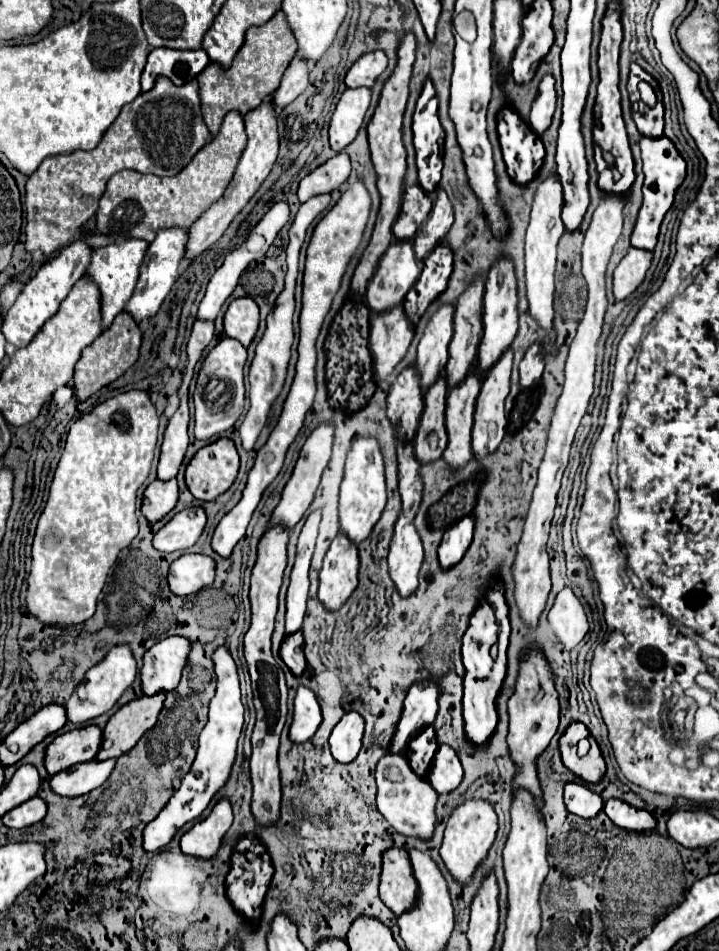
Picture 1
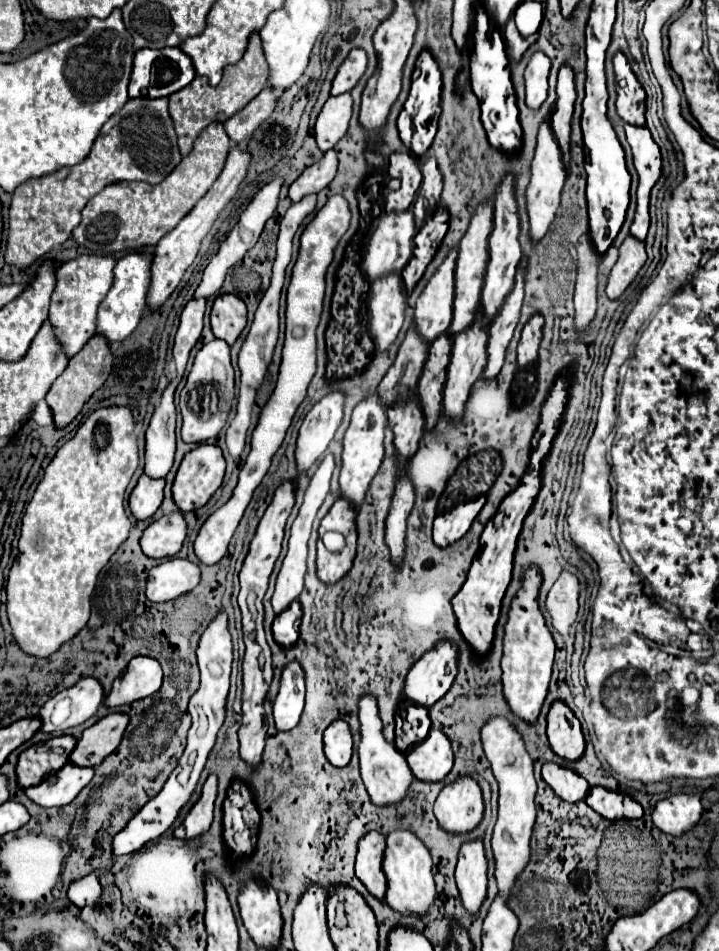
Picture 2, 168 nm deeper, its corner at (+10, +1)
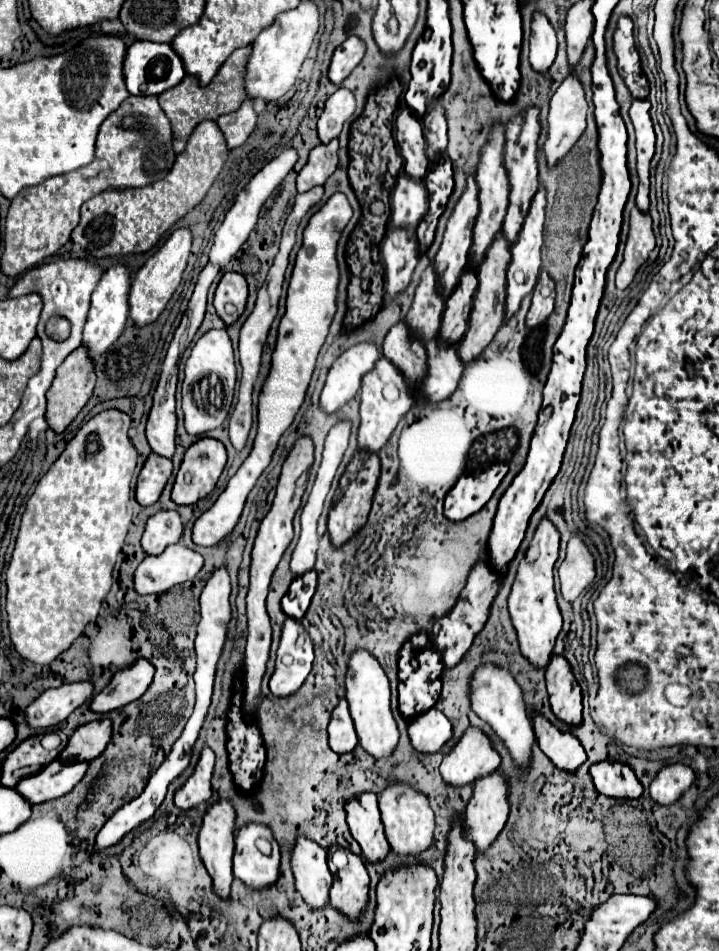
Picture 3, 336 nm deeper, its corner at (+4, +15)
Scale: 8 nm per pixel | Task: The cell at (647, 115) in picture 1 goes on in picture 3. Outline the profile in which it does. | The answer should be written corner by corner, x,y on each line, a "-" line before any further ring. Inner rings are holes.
629,16
619,18
619,26
615,30
613,42
615,42
613,50
619,60
619,64
617,64
619,74
625,80
627,88
631,90
633,98
647,98
649,82
647,82
647,76
643,74
639,52
633,42
633,22

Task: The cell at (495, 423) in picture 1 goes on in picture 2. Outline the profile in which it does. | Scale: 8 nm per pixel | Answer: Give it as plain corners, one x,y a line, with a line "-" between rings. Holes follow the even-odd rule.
519,264
517,270
517,282
515,290
507,296
507,302
501,306
501,314
495,316
495,322
489,326
489,342
487,342
487,366
483,372
485,380
495,380
501,372
505,350
513,338
513,330
519,322
519,310
523,302
523,268
525,264

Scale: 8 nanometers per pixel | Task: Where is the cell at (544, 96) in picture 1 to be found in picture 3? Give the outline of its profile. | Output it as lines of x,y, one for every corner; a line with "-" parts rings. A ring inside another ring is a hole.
535,12
531,22
531,54
529,62
537,72
545,72
555,60
557,54
557,38
551,22
545,14

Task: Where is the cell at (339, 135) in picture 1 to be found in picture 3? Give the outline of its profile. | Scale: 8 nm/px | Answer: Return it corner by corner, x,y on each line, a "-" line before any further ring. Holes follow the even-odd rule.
339,88
335,94
331,94
325,102
325,110
317,122
317,134
321,144
329,144
329,140
337,138
343,122
355,112
355,96
345,90

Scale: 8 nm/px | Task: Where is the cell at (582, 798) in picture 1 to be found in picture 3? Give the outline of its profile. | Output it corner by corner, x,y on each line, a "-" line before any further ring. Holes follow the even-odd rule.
531,712
531,722
539,748
551,758
557,768
573,772
587,760
581,742
573,734
561,732
539,712

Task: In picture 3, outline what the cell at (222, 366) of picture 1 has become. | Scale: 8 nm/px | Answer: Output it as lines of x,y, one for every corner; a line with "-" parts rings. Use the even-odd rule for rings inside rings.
209,330
203,334
185,364
185,378
181,386
181,404
185,414
185,430
187,434
199,436
223,424
229,414
233,390
235,390
237,368
233,360
233,346
225,330

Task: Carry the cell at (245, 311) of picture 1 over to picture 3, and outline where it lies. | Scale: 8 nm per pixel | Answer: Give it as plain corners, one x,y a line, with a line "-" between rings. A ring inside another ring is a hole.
225,272
215,290
215,310
225,324
233,324
247,302
247,282
239,272

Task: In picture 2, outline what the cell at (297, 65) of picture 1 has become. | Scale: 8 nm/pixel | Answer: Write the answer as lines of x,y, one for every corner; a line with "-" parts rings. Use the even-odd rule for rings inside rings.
265,86
261,90
261,94
257,94
257,98
251,100
249,106
245,106
239,114
225,120
223,124
225,124
225,130
227,130
229,138
235,144
245,142
245,138
251,136
255,132
255,128
271,116
271,112
277,106
279,94
281,94
281,90
273,90
271,86

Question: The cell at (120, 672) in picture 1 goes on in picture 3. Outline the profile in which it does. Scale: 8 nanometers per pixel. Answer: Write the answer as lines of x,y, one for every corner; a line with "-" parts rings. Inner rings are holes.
73,682
45,690
37,700
33,700
25,708
25,720
29,728
55,728
77,706
87,702
91,692
93,686
89,682

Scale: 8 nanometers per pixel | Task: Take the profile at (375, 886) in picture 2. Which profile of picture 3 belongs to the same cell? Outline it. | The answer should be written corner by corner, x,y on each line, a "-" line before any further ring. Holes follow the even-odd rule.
359,794
345,800
347,826
351,836
359,842
363,858
367,862
383,860
389,852
389,842
385,840
381,814
377,812
377,794

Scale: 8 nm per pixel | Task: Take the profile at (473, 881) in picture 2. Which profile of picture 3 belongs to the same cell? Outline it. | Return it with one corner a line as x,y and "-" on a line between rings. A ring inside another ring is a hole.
501,768
479,776
473,782
473,796
465,810
465,838
471,838
479,852
485,850
503,830
507,814
507,776

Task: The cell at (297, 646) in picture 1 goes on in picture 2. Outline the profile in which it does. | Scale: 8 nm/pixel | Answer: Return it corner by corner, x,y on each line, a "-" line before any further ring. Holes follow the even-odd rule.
297,600
287,608
287,612
275,618
273,638
281,648
291,648
299,640
299,620
301,620
301,606

